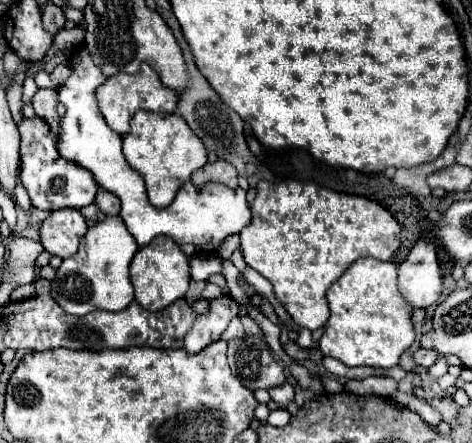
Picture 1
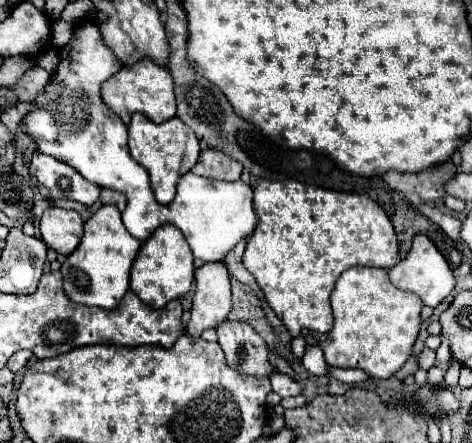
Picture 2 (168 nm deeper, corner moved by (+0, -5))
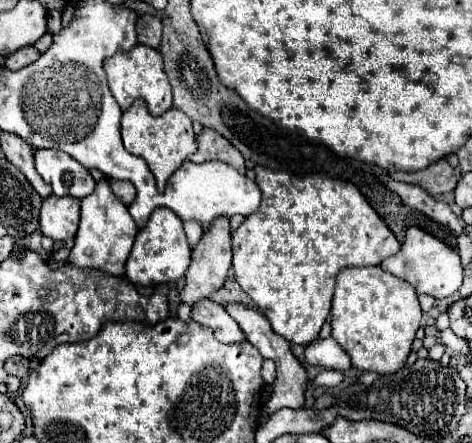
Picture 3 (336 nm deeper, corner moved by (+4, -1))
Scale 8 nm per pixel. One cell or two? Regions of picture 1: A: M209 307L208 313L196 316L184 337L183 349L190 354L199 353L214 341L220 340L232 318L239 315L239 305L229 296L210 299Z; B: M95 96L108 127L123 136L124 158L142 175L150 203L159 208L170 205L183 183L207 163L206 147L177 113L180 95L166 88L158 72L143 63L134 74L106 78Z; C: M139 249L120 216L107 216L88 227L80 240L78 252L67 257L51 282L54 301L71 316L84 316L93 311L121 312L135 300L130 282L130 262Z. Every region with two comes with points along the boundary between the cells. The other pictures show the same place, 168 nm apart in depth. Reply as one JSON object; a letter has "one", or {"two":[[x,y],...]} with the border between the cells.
{"A":"one","B":{"two":[[176,112],[166,113],[163,111],[140,109],[129,120],[129,131],[123,136]]},"C":"one"}

